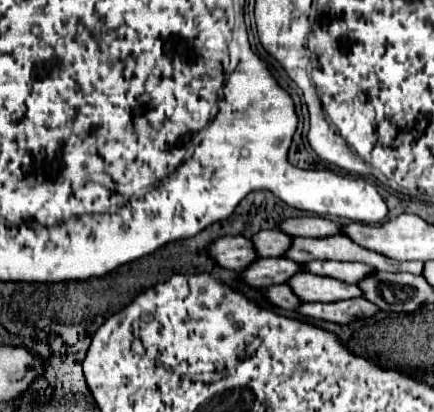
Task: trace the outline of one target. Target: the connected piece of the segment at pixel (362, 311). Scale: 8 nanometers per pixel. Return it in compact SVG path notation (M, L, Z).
M364 297L344 299L344 301L334 301L334 303L300 303L296 309L296 313L304 317L324 319L332 323L348 323L356 317L372 317L376 311L378 311L376 305L372 305Z

